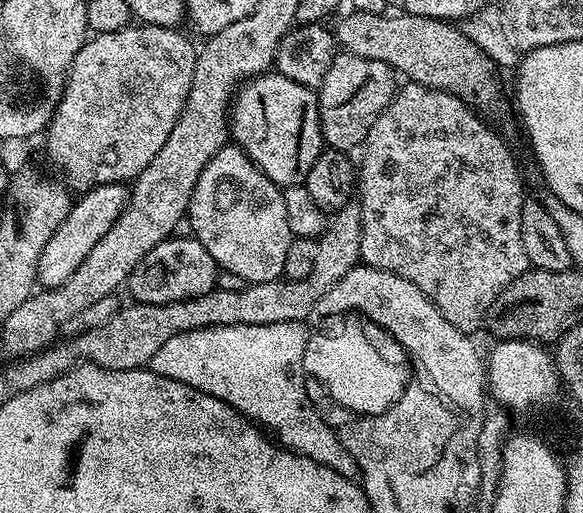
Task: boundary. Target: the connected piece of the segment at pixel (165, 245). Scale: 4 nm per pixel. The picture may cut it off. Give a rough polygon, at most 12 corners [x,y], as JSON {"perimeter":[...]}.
{"perimeter":[[164,240],[128,275],[138,304],[198,298],[218,266],[197,242]]}

